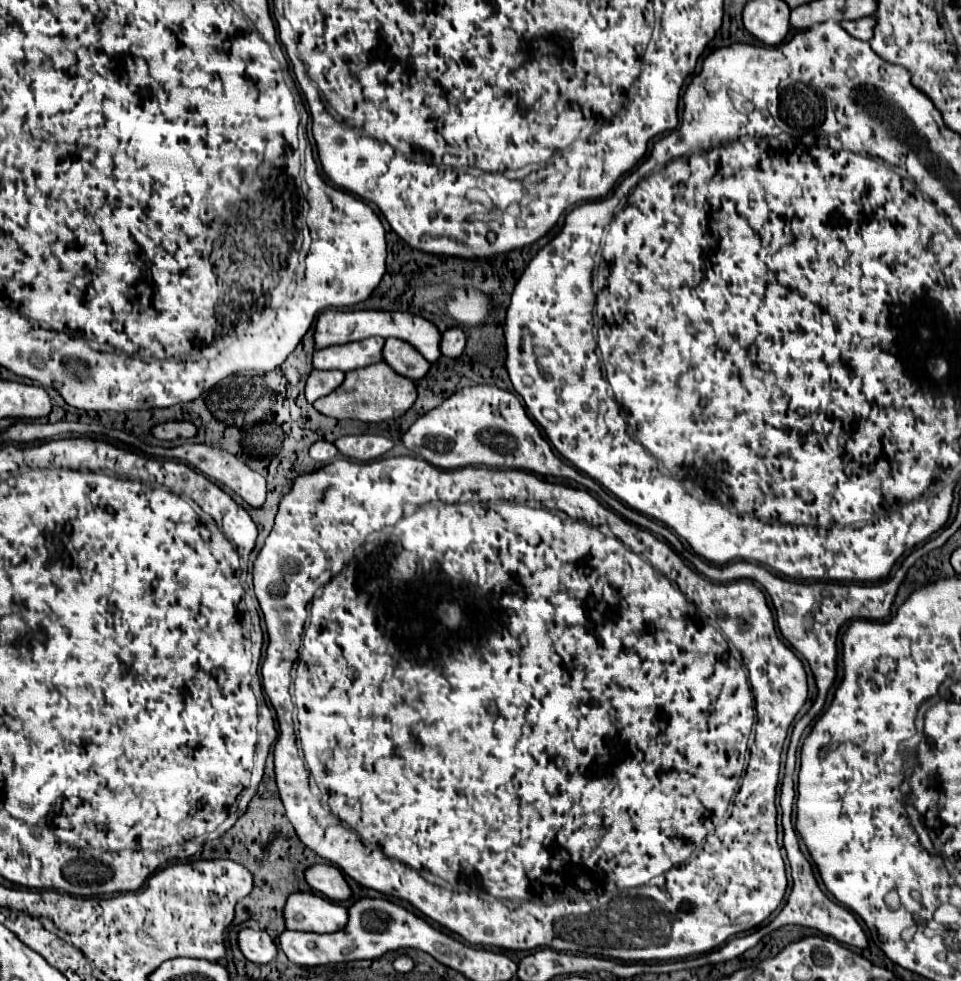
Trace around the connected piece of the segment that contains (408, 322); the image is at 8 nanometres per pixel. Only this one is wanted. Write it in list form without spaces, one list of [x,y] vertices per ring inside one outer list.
[[[329,309],[317,317],[315,325],[315,349],[323,349],[329,345],[341,345],[349,341],[361,341],[367,337],[399,337],[411,343],[427,361],[435,363],[441,357],[441,331],[435,323],[423,319],[421,315],[413,315],[407,311],[377,311],[377,309],[357,309],[357,311],[337,311]]]

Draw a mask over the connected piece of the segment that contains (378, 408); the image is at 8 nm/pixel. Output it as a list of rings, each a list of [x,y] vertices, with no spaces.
[[[381,361],[377,365],[345,373],[345,381],[339,385],[339,389],[329,393],[327,397],[317,399],[313,405],[317,411],[333,419],[359,419],[365,423],[379,423],[403,415],[415,403],[415,399],[417,399],[415,383],[395,373],[385,361]]]

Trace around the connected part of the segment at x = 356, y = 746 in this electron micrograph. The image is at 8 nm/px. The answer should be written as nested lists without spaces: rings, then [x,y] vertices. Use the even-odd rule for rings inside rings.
[[[387,457],[387,459],[381,459],[381,461],[371,461],[371,463],[357,463],[357,461],[347,461],[347,459],[337,459],[337,461],[333,461],[333,463],[329,463],[329,465],[323,465],[323,467],[321,467],[321,469],[317,469],[317,471],[313,471],[313,473],[307,473],[307,475],[299,475],[299,477],[297,477],[297,479],[295,479],[295,481],[293,481],[293,487],[291,487],[291,491],[289,491],[289,493],[287,493],[287,495],[285,495],[285,497],[283,497],[283,499],[281,499],[281,505],[279,505],[279,511],[277,511],[277,517],[275,517],[275,525],[273,525],[273,531],[271,531],[271,533],[269,533],[269,537],[267,537],[267,541],[265,541],[265,545],[263,545],[263,549],[261,549],[261,551],[259,551],[259,555],[257,555],[257,559],[255,559],[255,565],[253,565],[253,587],[255,587],[255,595],[256,595],[256,597],[257,597],[257,599],[259,599],[259,605],[261,605],[261,611],[263,611],[263,615],[265,615],[265,625],[267,625],[267,633],[269,633],[269,645],[267,645],[267,655],[265,655],[265,659],[263,659],[263,663],[261,663],[261,677],[263,677],[263,689],[265,689],[265,693],[267,693],[267,695],[269,695],[269,699],[271,699],[271,703],[273,703],[273,707],[275,707],[275,711],[277,711],[277,721],[279,721],[279,733],[281,733],[281,735],[279,735],[279,737],[277,737],[277,743],[275,743],[275,779],[277,779],[277,787],[279,787],[279,795],[281,795],[281,801],[283,801],[283,805],[285,805],[285,811],[287,811],[287,819],[289,819],[289,821],[291,821],[291,823],[293,823],[293,827],[295,827],[295,833],[297,833],[297,837],[299,837],[299,839],[301,839],[301,841],[303,841],[303,843],[305,843],[305,845],[307,845],[307,847],[309,847],[309,849],[313,849],[313,851],[315,851],[315,853],[317,853],[317,855],[319,855],[319,857],[323,857],[323,859],[327,859],[327,861],[331,861],[331,863],[333,863],[333,865],[337,865],[337,867],[339,867],[339,869],[343,869],[343,871],[345,871],[345,873],[347,873],[347,875],[349,875],[349,877],[351,877],[351,879],[355,879],[355,881],[357,881],[357,883],[361,883],[361,885],[363,885],[363,887],[371,887],[371,889],[375,889],[375,891],[379,891],[379,893],[383,893],[383,895],[387,895],[387,897],[395,897],[395,899],[401,899],[401,901],[405,901],[405,903],[409,903],[409,905],[411,905],[411,907],[413,907],[413,909],[415,909],[415,911],[419,911],[419,913],[421,913],[421,915],[425,915],[425,917],[429,917],[429,919],[433,919],[433,921],[435,921],[435,923],[439,923],[439,925],[441,925],[441,927],[445,927],[445,929],[449,929],[449,931],[451,931],[451,933],[457,933],[457,935],[459,935],[459,937],[463,937],[463,939],[465,939],[465,941],[467,941],[467,943],[473,943],[473,945],[495,945],[495,947],[503,947],[503,949],[515,949],[515,951],[531,951],[531,949],[537,949],[537,947],[549,947],[549,949],[557,949],[557,951],[571,951],[571,953],[579,953],[579,955],[595,955],[595,957],[609,957],[609,959],[621,959],[621,961],[667,961],[667,959],[677,959],[677,957],[679,957],[679,959],[685,959],[685,957],[689,957],[689,955],[701,955],[701,953],[707,953],[707,951],[713,951],[713,949],[717,949],[717,947],[719,947],[719,945],[723,945],[723,943],[725,943],[725,941],[727,941],[727,939],[729,939],[729,937],[731,937],[731,935],[735,935],[735,933],[741,933],[741,931],[749,931],[749,929],[753,929],[753,927],[757,927],[757,925],[761,925],[761,923],[763,923],[763,921],[765,921],[765,919],[767,919],[767,917],[769,917],[769,915],[771,915],[771,913],[773,913],[773,911],[775,911],[775,909],[777,909],[777,907],[779,907],[779,903],[781,903],[781,899],[783,899],[783,895],[785,895],[785,889],[787,889],[787,879],[785,879],[785,865],[783,865],[783,857],[781,857],[781,851],[779,851],[779,845],[777,845],[777,825],[775,825],[775,819],[777,819],[777,809],[775,809],[775,797],[776,797],[776,790],[777,790],[777,786],[778,786],[778,784],[779,784],[779,759],[781,759],[781,749],[783,749],[783,741],[785,741],[785,735],[787,735],[787,729],[789,729],[789,725],[791,725],[791,723],[793,723],[793,719],[795,719],[795,715],[797,715],[797,713],[799,713],[799,709],[801,709],[801,707],[803,707],[803,703],[805,703],[805,699],[807,699],[807,679],[805,679],[805,669],[803,669],[803,663],[801,663],[801,659],[799,659],[799,657],[797,657],[797,655],[795,655],[795,653],[793,653],[793,651],[791,651],[791,649],[789,649],[789,647],[787,647],[787,645],[785,645],[785,643],[783,643],[783,641],[781,641],[781,639],[779,639],[779,635],[777,635],[777,629],[775,629],[775,623],[773,623],[773,615],[772,615],[772,612],[771,612],[771,609],[769,609],[769,607],[767,607],[767,601],[765,601],[765,597],[763,597],[763,593],[761,593],[761,591],[759,591],[759,589],[757,589],[757,587],[755,587],[755,585],[753,585],[753,583],[745,583],[745,581],[735,581],[735,583],[711,583],[711,581],[709,581],[709,579],[703,579],[703,577],[701,577],[701,575],[699,575],[699,573],[695,573],[695,571],[693,571],[693,569],[691,569],[691,567],[689,567],[689,565],[687,565],[687,563],[683,563],[683,559],[681,559],[681,557],[679,557],[679,555],[677,555],[677,553],[675,553],[675,551],[673,551],[673,549],[671,549],[671,547],[669,547],[669,545],[667,545],[667,543],[665,543],[665,541],[661,541],[661,539],[657,539],[657,537],[655,537],[655,535],[651,535],[651,533],[647,533],[647,531],[645,531],[645,529],[641,529],[641,527],[637,527],[637,525],[631,525],[631,523],[629,523],[629,521],[625,521],[625,519],[623,519],[623,517],[619,517],[619,515],[617,515],[617,513],[613,513],[613,511],[609,511],[609,509],[607,509],[607,507],[603,507],[603,505],[601,505],[601,503],[599,503],[599,501],[597,501],[597,499],[593,499],[593,497],[591,497],[591,495],[589,495],[589,492],[588,492],[588,491],[587,491],[587,490],[585,490],[585,489],[578,489],[578,488],[573,488],[573,487],[570,487],[570,486],[565,486],[565,485],[562,485],[562,484],[557,484],[557,483],[550,483],[550,482],[547,482],[547,481],[546,481],[546,480],[544,480],[544,479],[543,479],[543,478],[539,478],[539,476],[537,476],[537,475],[536,475],[536,474],[534,474],[534,473],[527,473],[527,471],[519,471],[519,469],[487,469],[487,467],[461,467],[461,469],[439,469],[439,467],[435,467],[435,465],[431,465],[431,463],[427,463],[427,461],[425,461],[425,459],[421,459],[421,457]],[[739,619],[743,619],[743,623],[741,623],[741,625],[739,625],[739,623],[737,623],[737,621],[739,621]],[[295,661],[299,661],[299,667],[297,667],[297,677],[295,677],[295,705],[297,705],[297,719],[299,719],[299,743],[301,743],[301,749],[303,749],[303,755],[305,755],[305,759],[303,759],[303,757],[301,757],[301,753],[299,753],[299,743],[297,743],[297,735],[295,735],[295,733],[293,733],[293,721],[291,721],[291,715],[293,715],[293,709],[295,709],[295,705],[293,705],[293,701],[291,701],[291,695],[289,695],[289,685],[291,685],[291,667],[293,667],[293,663],[295,663]],[[753,726],[754,726],[754,729],[755,729],[755,743],[753,743],[753,744],[752,744],[752,745],[753,745],[753,747],[751,747],[751,759],[750,759],[750,758],[749,758],[749,757],[750,757],[750,752],[749,752],[749,747],[750,747],[750,746],[749,746],[749,738],[750,738],[750,735],[751,735],[751,733],[752,733],[752,729],[753,729]],[[309,773],[311,773],[311,777],[313,777],[313,779],[315,779],[315,783],[317,783],[317,787],[319,787],[319,789],[321,789],[321,793],[323,793],[323,801],[321,801],[321,797],[319,797],[319,795],[317,795],[317,793],[313,793],[313,791],[311,791],[311,785],[309,785]],[[735,793],[737,793],[737,797],[739,797],[739,799],[735,799],[735,801],[733,801],[733,809],[729,809],[729,803],[731,803],[731,797],[733,797],[733,795],[735,795]]]

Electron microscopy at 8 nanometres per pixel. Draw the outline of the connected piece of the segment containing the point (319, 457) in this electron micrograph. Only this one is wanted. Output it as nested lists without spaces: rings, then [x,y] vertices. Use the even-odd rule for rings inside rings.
[[[317,441],[317,443],[311,445],[309,455],[311,455],[311,459],[315,459],[315,461],[319,461],[319,463],[329,463],[329,461],[333,461],[333,459],[339,457],[339,451],[337,451],[337,447],[335,447],[333,443],[329,443],[329,441]]]

